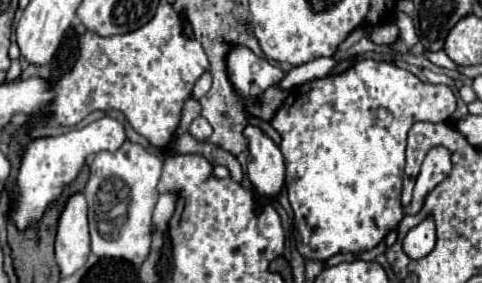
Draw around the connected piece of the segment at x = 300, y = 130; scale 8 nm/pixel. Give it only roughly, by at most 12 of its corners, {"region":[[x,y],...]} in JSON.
{"region":[[386,61],[294,87],[270,125],[302,257],[406,215],[406,133],[456,95]]}

